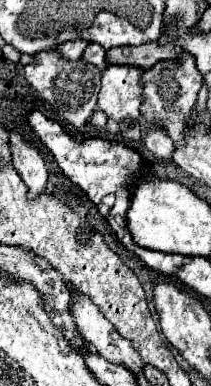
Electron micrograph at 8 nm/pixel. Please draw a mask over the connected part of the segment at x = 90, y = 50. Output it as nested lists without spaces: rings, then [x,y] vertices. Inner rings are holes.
[[[90,44],[90,46],[86,48],[86,52],[84,52],[82,58],[84,58],[86,62],[98,66],[98,68],[106,68],[106,66],[108,66],[108,62],[106,62],[106,50],[104,50],[102,46],[98,46],[98,44]]]

